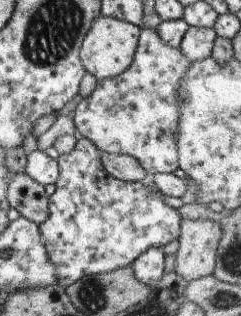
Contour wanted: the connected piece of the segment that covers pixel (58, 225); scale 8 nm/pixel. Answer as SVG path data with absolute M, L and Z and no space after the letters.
M80 137L75 148L57 159L59 177L56 190L49 198L48 218L39 224L45 240L49 262L54 265L57 284L66 288L88 275L109 273L130 267L149 248L163 248L179 238L184 222L178 210L164 202L162 197L145 182L126 182L106 172L101 162L102 152L89 138Z

